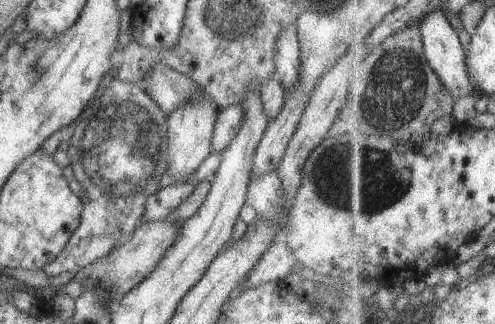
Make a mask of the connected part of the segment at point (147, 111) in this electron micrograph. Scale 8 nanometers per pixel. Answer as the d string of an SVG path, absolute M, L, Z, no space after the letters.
M112 77L98 99L87 102L77 116L79 120L73 128L65 150L69 160L68 166L73 171L75 180L81 186L81 214L79 224L71 232L69 240L61 248L61 252L47 262L41 270L47 277L59 276L61 272L75 274L81 267L107 255L115 247L121 245L137 226L145 200L159 190L159 180L167 170L167 117L160 106L142 89L139 83L119 80Z

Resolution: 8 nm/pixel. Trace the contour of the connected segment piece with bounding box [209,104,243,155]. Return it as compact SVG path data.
M238 104L229 105L227 108L218 109L211 136L209 155L219 153L228 142L233 140L235 130L239 130L239 122L243 120L243 110Z

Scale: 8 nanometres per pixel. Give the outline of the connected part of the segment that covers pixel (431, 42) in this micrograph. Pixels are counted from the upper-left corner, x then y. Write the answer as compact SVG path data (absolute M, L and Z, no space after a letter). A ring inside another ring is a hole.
M441 8L439 10L433 10L431 14L427 14L427 18L421 22L421 26L418 28L421 29L421 34L423 34L423 44L426 50L427 60L433 66L433 70L437 72L437 76L441 78L443 86L451 92L451 96L455 100L459 100L459 98L465 98L467 94L478 95L468 73L465 46L459 40L459 36L453 30L453 26L449 24L445 12Z

